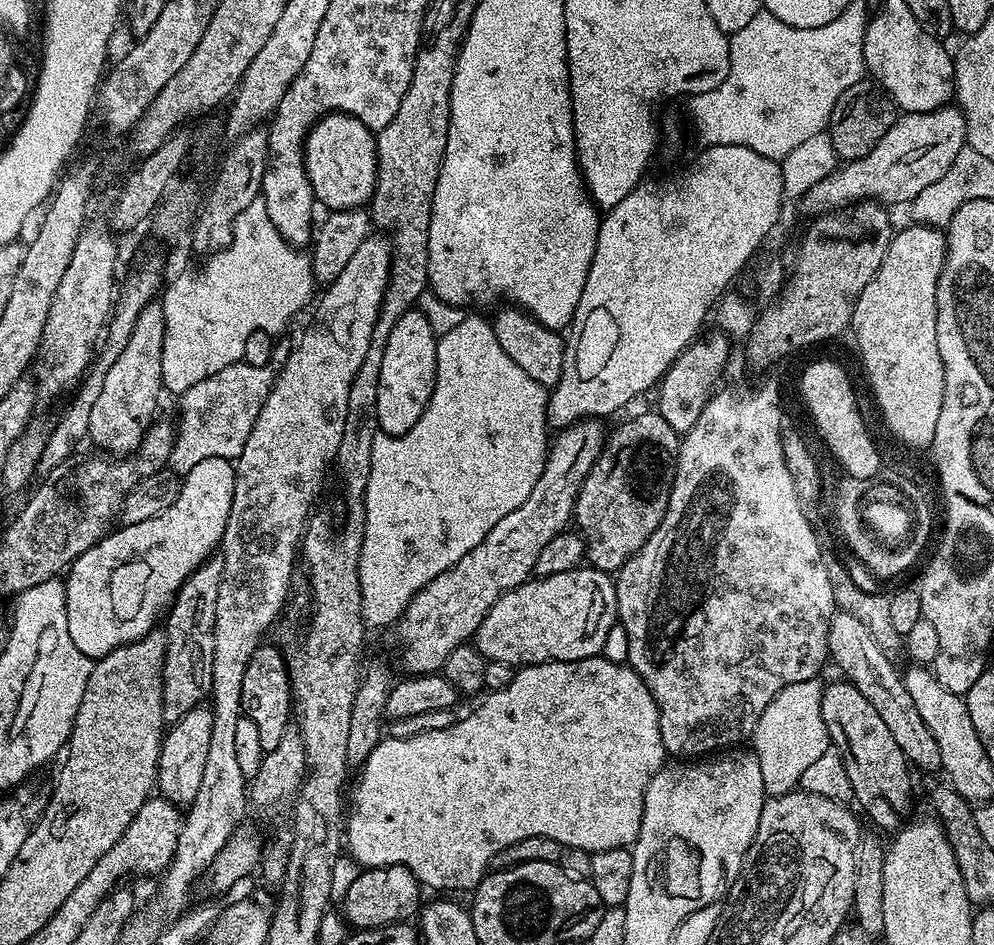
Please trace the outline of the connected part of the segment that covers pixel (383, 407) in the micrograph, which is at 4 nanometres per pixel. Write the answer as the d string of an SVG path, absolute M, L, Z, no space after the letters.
M419 310L401 314L386 338L386 350L382 354L382 370L378 374L378 398L376 422L379 431L387 436L401 436L422 418L436 385L437 329L428 323Z

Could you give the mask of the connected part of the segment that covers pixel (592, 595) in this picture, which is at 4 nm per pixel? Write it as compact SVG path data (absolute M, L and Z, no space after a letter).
M581 566L562 574L529 578L509 592L503 592L498 602L490 606L482 626L476 632L474 646L484 655L485 661L506 662L513 666L549 664L551 660L574 662L601 655L606 634L617 620L616 586L613 577L594 567Z

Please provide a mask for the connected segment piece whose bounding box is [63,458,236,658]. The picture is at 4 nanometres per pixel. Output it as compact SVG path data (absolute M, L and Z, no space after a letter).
M207 458L182 476L180 493L170 510L162 510L146 522L126 524L109 531L90 550L72 561L63 581L66 594L66 618L70 638L82 654L99 658L123 644L134 642L157 627L156 619L172 607L172 599L197 566L221 547L230 518L230 502L234 498L236 470L226 458Z

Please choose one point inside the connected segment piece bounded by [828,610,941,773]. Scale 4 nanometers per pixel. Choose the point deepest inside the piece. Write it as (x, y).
(852, 647)

